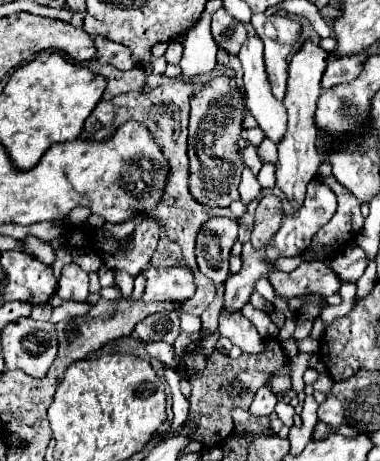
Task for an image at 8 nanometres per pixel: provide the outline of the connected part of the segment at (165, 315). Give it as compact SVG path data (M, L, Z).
M177 311L153 313L135 325L135 333L145 343L153 341L173 343L175 337L179 335L179 313Z

